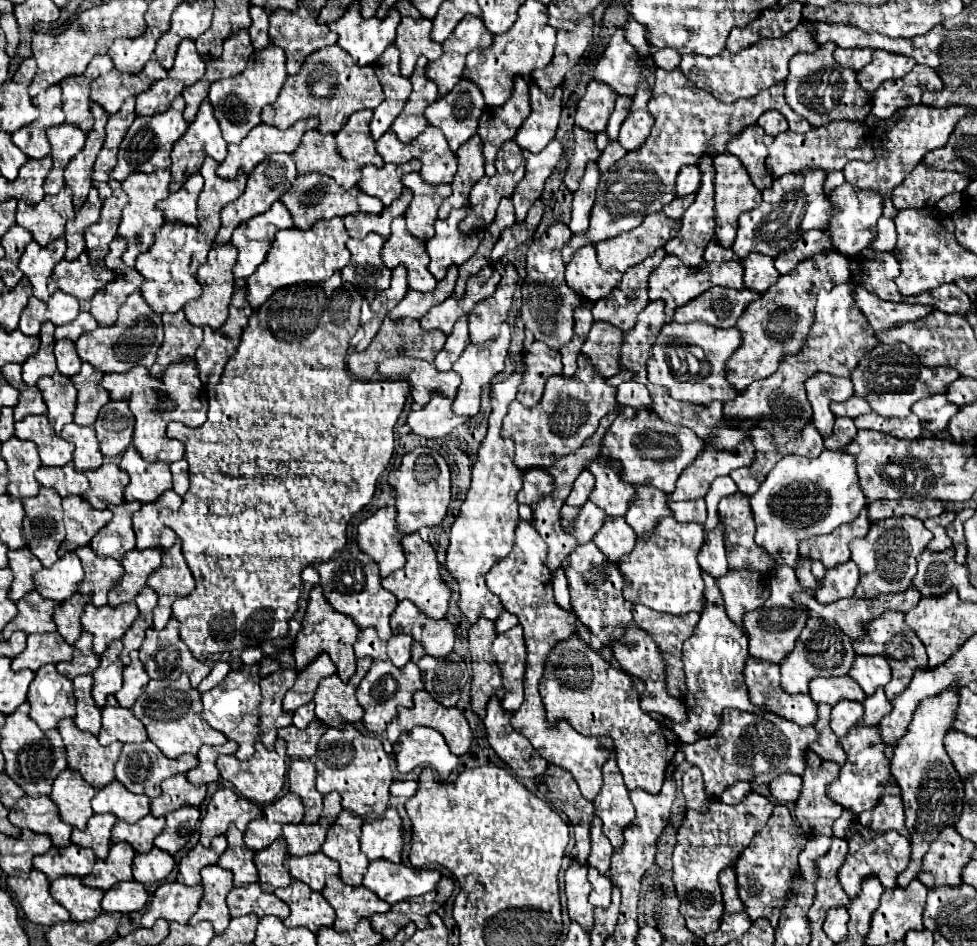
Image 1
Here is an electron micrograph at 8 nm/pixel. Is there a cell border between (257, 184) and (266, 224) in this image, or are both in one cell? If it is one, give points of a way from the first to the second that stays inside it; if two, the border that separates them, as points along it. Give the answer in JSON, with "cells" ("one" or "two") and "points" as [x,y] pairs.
{"cells":"two","points":[[230,243],[234,230],[244,220],[262,215],[266,210],[270,209],[274,202],[279,201]]}

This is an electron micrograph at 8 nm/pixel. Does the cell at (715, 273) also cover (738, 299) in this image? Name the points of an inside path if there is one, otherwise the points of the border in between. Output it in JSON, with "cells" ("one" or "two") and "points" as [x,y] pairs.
{"cells":"two","points":[[676,311],[684,306],[684,304],[688,304],[690,300],[694,300],[696,296],[710,290],[710,288],[721,286],[742,290],[745,287]]}

